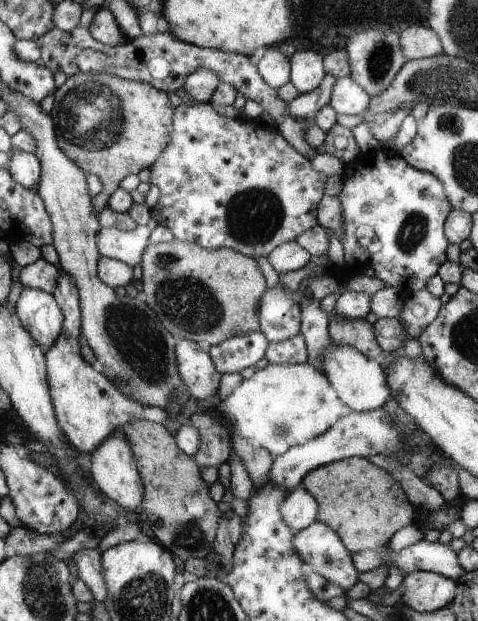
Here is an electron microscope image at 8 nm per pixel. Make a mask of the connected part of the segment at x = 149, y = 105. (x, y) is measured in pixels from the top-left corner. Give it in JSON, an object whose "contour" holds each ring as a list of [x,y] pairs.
{"contour":[[[90,71],[68,77],[64,84],[54,91],[53,96],[54,103],[50,115],[53,116],[53,122],[56,124],[57,140],[62,151],[65,151],[87,176],[94,174],[103,184],[103,190],[92,198],[96,215],[99,215],[124,177],[132,173],[136,175],[142,169],[152,167],[164,153],[173,133],[176,109],[170,103],[168,93],[158,90],[150,83],[124,79],[108,73],[90,73]]]}

